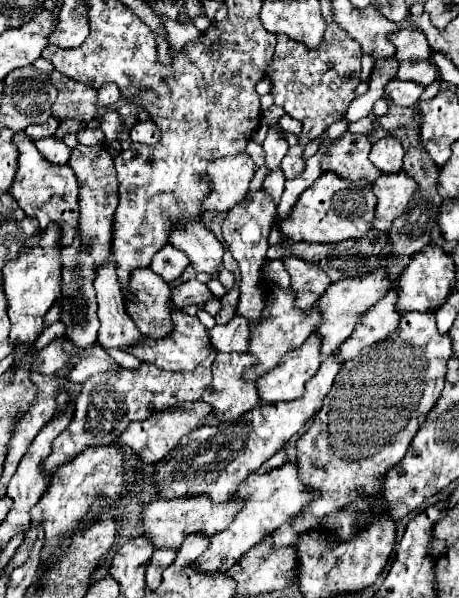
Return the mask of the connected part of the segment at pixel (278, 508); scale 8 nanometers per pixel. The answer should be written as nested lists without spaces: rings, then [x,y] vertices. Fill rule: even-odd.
[[[289,461],[283,467],[277,467],[269,473],[249,475],[249,479],[245,479],[245,483],[241,483],[241,487],[237,489],[235,497],[245,499],[245,507],[237,513],[235,521],[227,529],[211,537],[209,551],[205,551],[201,559],[197,559],[197,567],[201,571],[215,571],[215,569],[225,571],[233,567],[243,553],[247,553],[251,547],[261,543],[261,539],[265,539],[265,535],[275,531],[275,527],[281,527],[283,523],[289,523],[291,519],[295,519],[295,515],[309,501],[315,499],[315,495],[309,493],[309,489],[299,481],[297,467]]]

